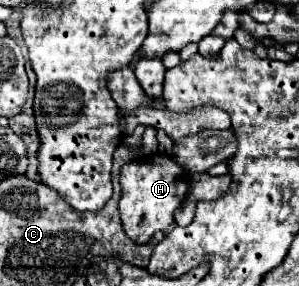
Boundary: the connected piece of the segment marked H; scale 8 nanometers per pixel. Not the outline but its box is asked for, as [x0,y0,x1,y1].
[119,154,189,244]

